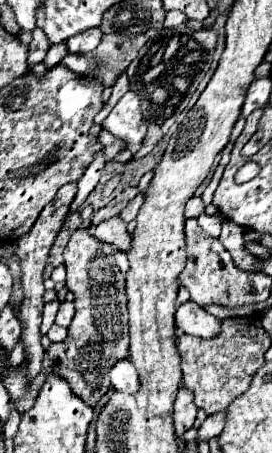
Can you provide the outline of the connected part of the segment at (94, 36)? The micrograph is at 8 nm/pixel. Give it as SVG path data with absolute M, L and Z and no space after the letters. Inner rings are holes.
M93 28L93 30L85 30L81 34L75 34L73 38L67 40L67 48L73 54L83 54L83 52L91 52L97 48L97 44L101 42L101 28Z

